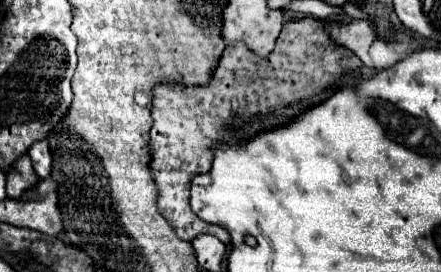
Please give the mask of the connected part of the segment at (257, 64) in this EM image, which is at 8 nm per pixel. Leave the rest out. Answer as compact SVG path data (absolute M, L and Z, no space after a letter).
M302 17L302 19L292 19L292 21L284 23L282 33L276 41L276 47L268 57L258 57L254 51L248 49L248 45L244 41L230 43L224 49L224 53L218 61L218 67L216 67L208 85L182 85L182 83L168 83L168 81L154 85L154 89L152 89L154 125L150 129L150 163L148 163L148 169L150 169L150 175L152 175L156 189L158 189L158 201L156 201L158 211L170 223L174 233L182 241L192 241L194 237L206 233L206 235L214 235L222 243L230 245L230 235L224 227L198 219L188 205L190 179L196 173L208 173L210 171L212 145L216 141L226 139L224 127L230 123L242 123L244 119L254 119L260 113L272 113L274 109L284 107L288 103L308 99L308 97L316 95L318 91L322 91L324 87L332 85L336 81L336 77L340 77L342 73L346 73L350 69L360 69L360 67L362 67L362 61L348 47L336 45L326 35L324 21L314 19L314 17Z

